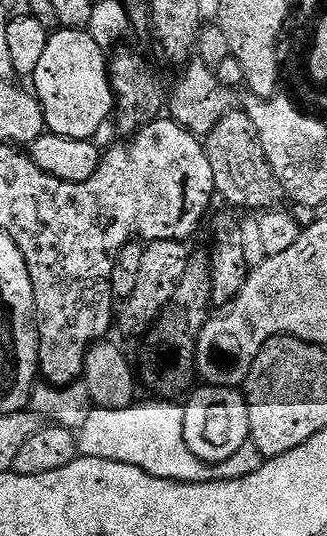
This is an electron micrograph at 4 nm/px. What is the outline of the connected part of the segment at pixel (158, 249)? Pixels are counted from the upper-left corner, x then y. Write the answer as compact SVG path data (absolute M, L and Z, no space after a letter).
M153 241L144 248L137 287L133 295L122 302L117 313L117 329L125 336L142 338L162 317L164 309L175 300L175 292L185 275L185 267L193 259L192 254L187 254L187 247L181 241Z

